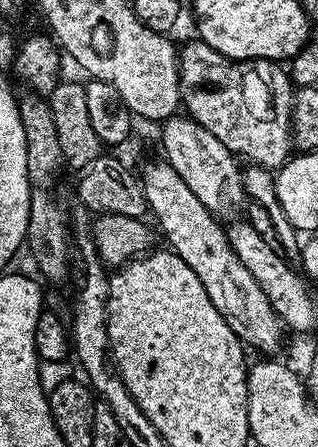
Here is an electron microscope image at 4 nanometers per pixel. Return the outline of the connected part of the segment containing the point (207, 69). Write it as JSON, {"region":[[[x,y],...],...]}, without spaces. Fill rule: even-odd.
{"region":[[[199,38],[179,48],[179,100],[184,111],[202,124],[234,157],[258,168],[277,170],[291,156],[291,129],[289,119],[293,109],[295,85],[290,73],[272,60],[232,60],[219,50],[207,46]]]}

